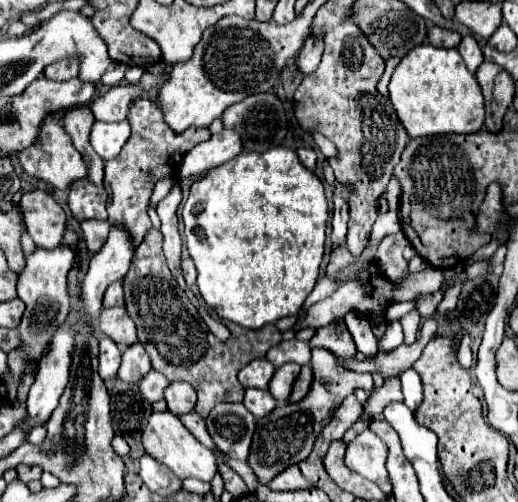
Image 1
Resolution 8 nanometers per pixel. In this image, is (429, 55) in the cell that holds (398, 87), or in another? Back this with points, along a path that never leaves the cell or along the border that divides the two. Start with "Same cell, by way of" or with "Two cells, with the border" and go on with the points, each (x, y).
Same cell, by way of (415, 71)

